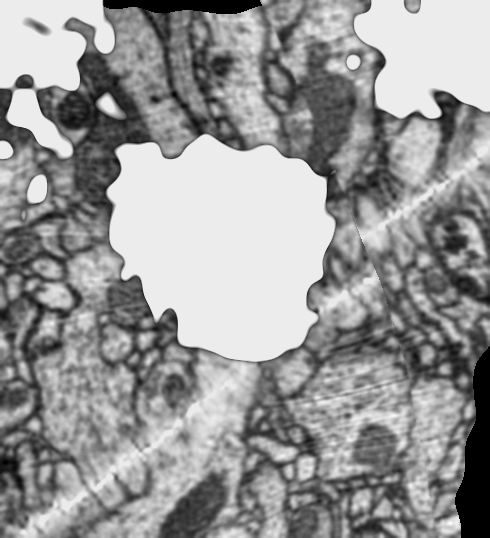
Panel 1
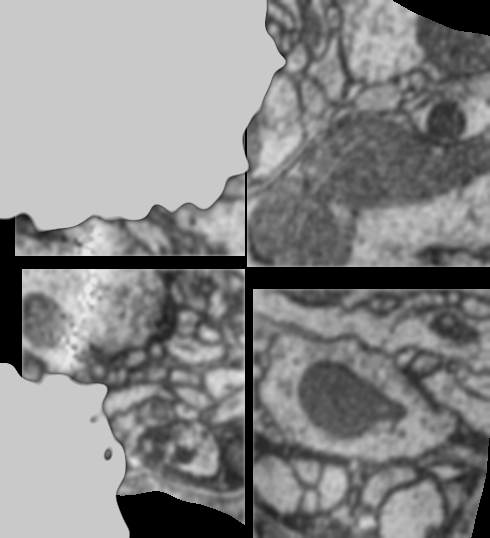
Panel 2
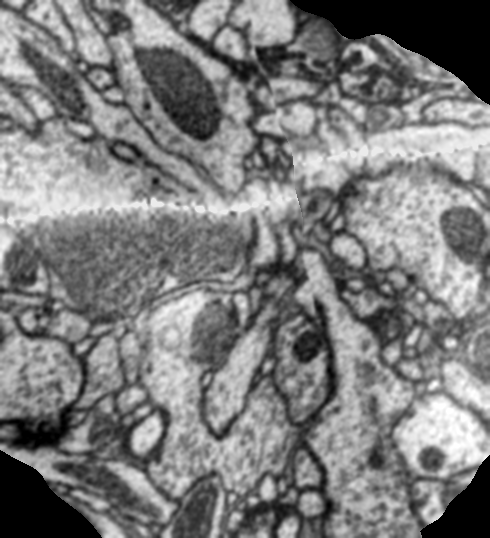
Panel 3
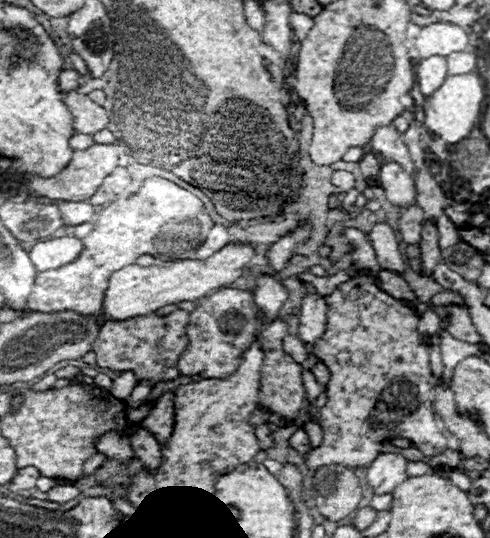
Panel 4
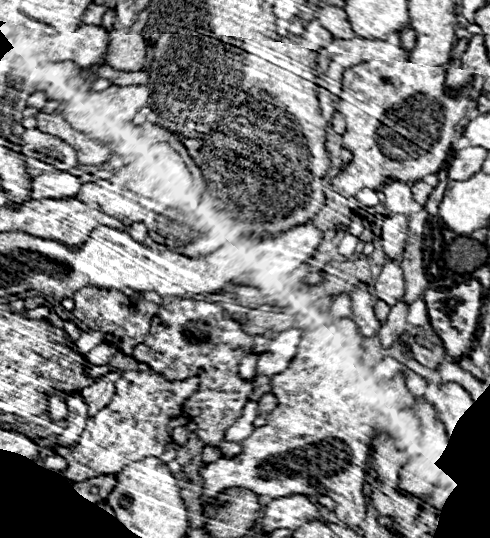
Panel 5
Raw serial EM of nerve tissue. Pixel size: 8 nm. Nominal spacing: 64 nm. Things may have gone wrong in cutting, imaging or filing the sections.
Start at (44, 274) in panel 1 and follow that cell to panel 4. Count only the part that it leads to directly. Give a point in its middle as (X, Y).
(74, 214)

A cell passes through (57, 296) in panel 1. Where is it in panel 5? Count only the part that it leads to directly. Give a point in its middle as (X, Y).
(63, 186)

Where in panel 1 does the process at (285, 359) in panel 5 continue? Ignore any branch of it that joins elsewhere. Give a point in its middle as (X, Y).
(296, 373)

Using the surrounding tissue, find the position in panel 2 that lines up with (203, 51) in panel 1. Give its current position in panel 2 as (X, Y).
(463, 306)

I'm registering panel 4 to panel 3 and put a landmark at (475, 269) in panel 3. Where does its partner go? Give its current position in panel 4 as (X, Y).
(377, 428)

